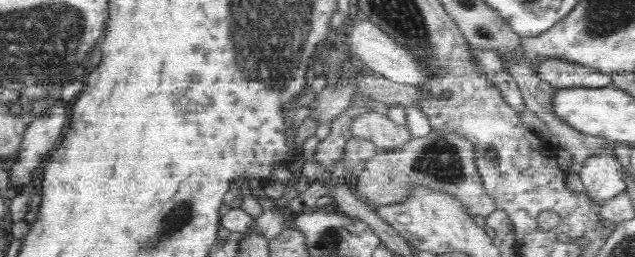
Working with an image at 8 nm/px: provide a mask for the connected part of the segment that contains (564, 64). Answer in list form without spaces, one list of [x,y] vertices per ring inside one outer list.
[[[544,60],[538,73],[542,80],[561,91],[564,88],[612,87],[612,74],[569,63],[568,60]]]

